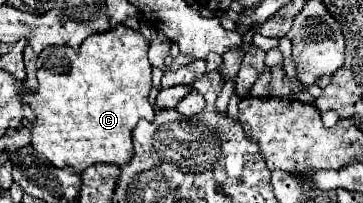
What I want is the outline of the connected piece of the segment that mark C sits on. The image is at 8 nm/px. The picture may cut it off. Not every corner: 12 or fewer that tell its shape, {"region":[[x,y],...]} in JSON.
{"region":[[125,25],[43,51],[31,145],[79,173],[155,119],[149,41]]}

